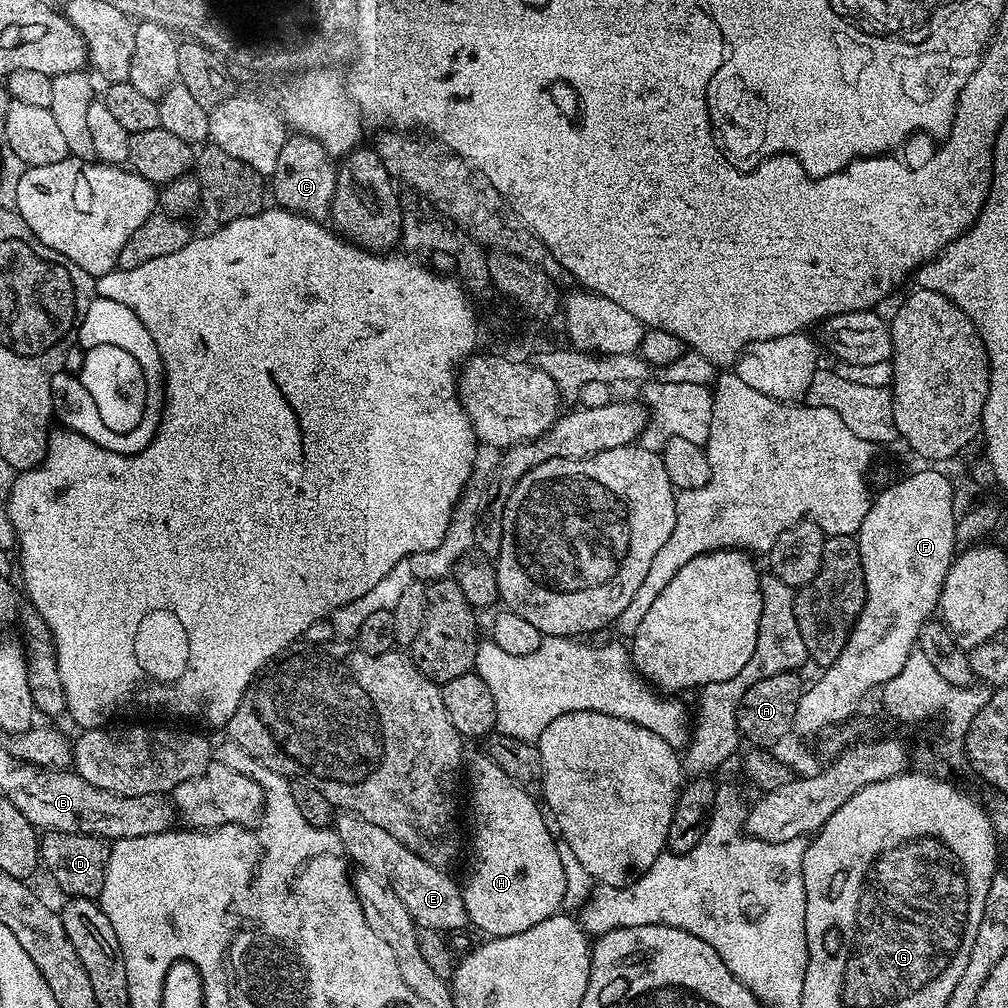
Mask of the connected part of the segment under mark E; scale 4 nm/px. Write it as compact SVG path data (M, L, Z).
M340 814L335 817L334 830L340 839L343 855L357 869L377 876L388 885L398 898L402 898L402 906L416 921L420 928L433 928L435 932L451 934L459 928L468 928L470 921L464 905L464 894L459 883L455 884L443 868L436 868L430 862L418 858L394 834L386 834L382 826L374 826L374 822L366 822L355 814Z

